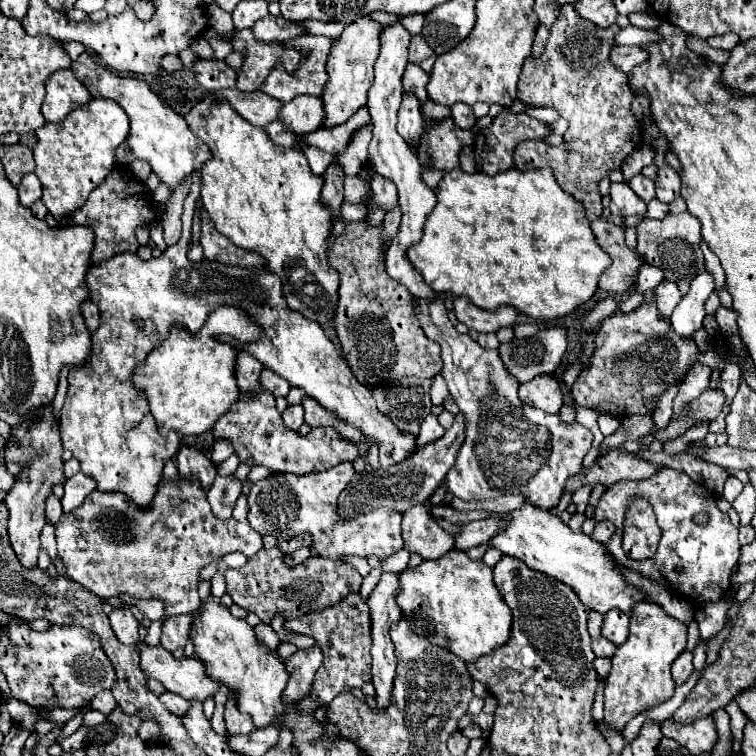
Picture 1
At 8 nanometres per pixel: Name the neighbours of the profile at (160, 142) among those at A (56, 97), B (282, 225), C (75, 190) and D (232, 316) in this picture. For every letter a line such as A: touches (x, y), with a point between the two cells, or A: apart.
A: touches (81, 82)
B: touches (200, 139)
C: touches (125, 114)
D: apart

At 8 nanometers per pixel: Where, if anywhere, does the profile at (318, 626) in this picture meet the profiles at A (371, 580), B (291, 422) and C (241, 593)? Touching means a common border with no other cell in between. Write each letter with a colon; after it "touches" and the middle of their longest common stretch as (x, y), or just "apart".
A: touches (362, 596)
B: apart
C: touches (322, 609)

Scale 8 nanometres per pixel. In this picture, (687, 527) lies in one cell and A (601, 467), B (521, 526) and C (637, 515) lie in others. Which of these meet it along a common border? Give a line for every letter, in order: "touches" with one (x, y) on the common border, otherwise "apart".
A: touches (634, 480)
B: touches (612, 556)
C: touches (656, 523)

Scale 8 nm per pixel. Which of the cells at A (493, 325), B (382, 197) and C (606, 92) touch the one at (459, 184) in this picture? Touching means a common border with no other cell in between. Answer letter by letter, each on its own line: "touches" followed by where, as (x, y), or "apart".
A: touches (487, 309)
B: apart
C: touches (558, 185)

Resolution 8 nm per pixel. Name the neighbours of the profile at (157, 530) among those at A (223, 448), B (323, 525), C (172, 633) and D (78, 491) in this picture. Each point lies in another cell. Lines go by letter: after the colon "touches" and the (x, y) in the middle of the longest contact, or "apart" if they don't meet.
A: apart
B: touches (253, 528)
C: touches (177, 615)
D: touches (81, 503)

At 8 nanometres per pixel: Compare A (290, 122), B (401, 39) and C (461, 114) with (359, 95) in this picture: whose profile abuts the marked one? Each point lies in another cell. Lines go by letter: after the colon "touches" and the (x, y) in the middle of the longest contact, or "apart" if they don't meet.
A: touches (323, 111)
B: touches (373, 65)
C: apart

